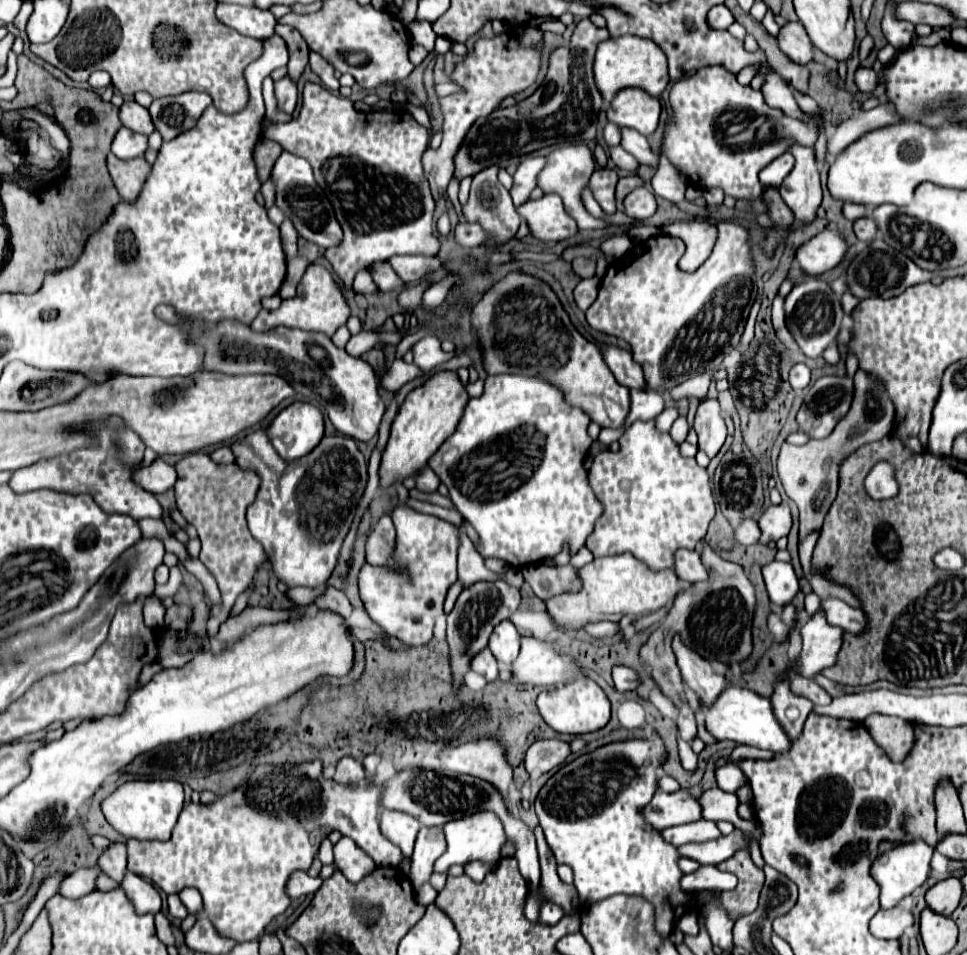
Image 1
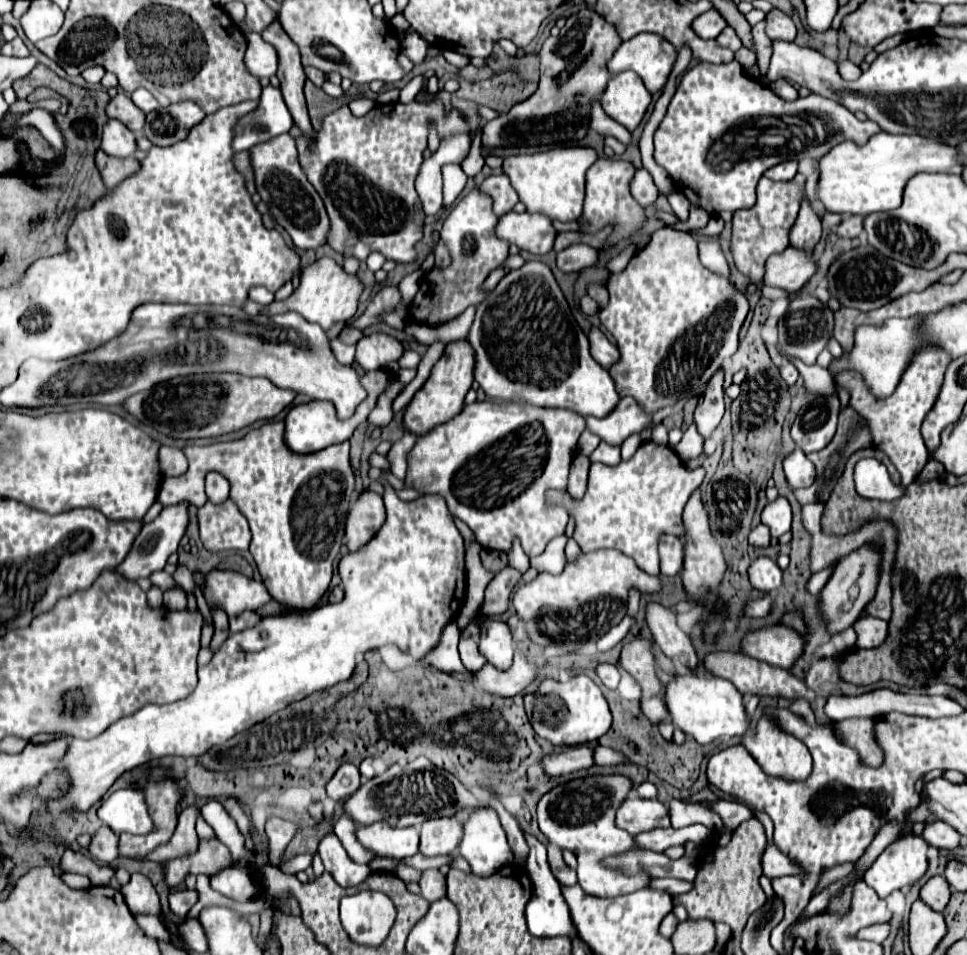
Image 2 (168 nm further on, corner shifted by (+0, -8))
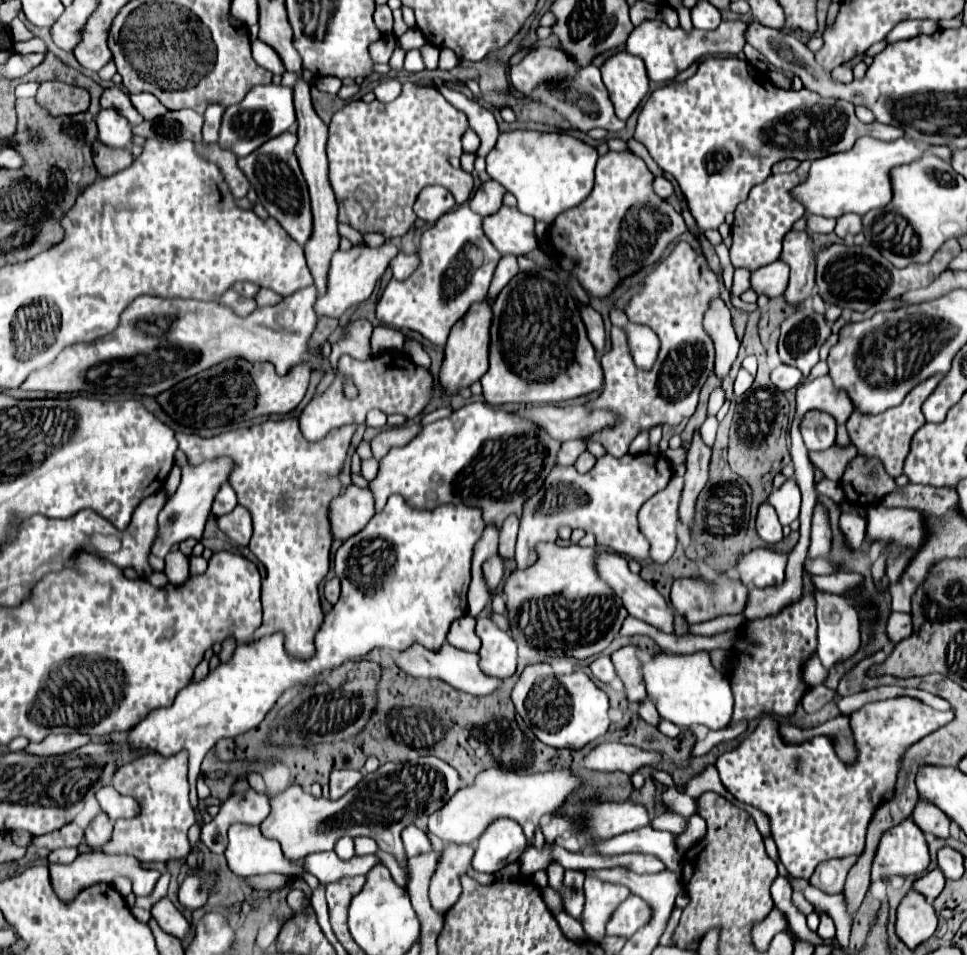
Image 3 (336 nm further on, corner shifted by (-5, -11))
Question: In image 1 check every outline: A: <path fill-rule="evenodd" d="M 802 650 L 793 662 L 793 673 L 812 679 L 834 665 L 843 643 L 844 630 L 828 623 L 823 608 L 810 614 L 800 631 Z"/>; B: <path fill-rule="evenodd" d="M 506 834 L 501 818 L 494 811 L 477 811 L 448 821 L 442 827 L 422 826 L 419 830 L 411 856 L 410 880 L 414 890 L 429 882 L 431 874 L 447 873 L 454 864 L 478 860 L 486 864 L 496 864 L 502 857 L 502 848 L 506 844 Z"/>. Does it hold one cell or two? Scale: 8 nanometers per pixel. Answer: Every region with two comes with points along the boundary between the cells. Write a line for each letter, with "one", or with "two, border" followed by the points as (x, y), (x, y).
A: one
B: two, border (442, 827), (446, 849), (432, 863), (434, 871)

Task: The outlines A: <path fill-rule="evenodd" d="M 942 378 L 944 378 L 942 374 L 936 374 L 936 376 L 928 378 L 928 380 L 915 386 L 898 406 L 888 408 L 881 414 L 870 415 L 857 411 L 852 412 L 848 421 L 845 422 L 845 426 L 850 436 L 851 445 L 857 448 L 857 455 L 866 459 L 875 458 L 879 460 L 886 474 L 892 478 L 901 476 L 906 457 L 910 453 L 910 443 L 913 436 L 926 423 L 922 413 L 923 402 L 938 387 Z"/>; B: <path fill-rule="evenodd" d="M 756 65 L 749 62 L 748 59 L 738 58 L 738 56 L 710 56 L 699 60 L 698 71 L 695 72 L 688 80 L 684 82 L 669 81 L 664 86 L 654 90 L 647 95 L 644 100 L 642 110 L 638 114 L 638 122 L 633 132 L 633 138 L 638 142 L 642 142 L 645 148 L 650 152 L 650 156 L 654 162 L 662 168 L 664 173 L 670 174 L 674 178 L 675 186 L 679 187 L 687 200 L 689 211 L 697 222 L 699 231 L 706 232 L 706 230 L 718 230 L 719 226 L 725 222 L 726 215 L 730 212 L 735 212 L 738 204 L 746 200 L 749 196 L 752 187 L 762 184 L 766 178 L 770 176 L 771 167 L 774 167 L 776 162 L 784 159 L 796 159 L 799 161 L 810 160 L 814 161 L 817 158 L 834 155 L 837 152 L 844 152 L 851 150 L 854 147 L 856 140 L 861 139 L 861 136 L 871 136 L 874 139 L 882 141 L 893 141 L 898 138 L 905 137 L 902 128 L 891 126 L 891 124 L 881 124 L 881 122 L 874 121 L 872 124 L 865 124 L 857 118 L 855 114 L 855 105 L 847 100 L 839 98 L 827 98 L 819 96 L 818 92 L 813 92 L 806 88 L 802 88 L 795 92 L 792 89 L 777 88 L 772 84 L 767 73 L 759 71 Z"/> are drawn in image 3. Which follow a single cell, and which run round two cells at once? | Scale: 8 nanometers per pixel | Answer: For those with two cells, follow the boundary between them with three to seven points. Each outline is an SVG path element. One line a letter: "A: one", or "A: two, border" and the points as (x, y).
A: one
B: one

